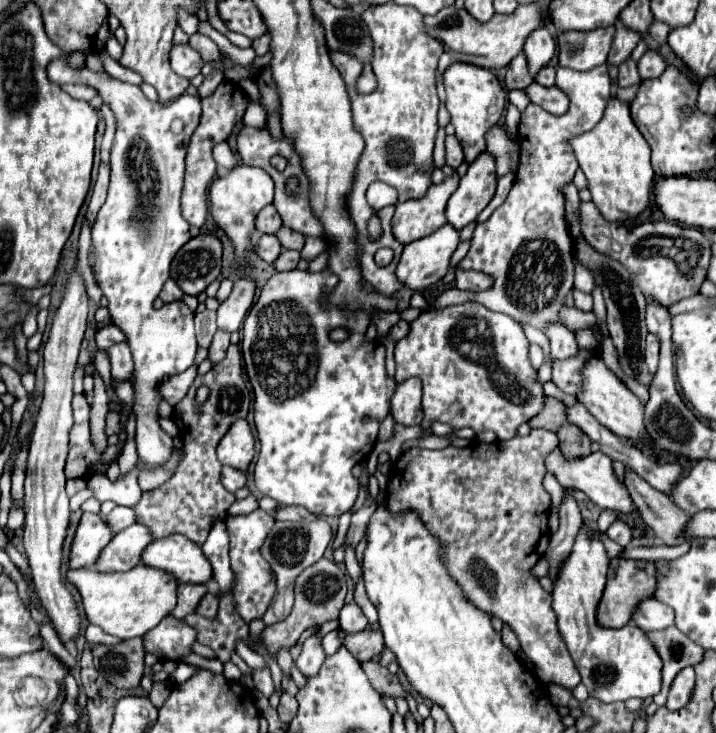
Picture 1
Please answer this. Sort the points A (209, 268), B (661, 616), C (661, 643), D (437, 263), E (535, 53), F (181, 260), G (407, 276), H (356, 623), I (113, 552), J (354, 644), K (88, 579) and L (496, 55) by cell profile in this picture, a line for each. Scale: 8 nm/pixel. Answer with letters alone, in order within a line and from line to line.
A F
B
C
D G
E
H
I
J
K
L

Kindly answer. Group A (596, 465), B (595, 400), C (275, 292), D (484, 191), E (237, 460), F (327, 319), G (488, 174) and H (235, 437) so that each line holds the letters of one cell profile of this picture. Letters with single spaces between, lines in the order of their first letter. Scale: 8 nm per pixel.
A
B
C F
D G
E H

